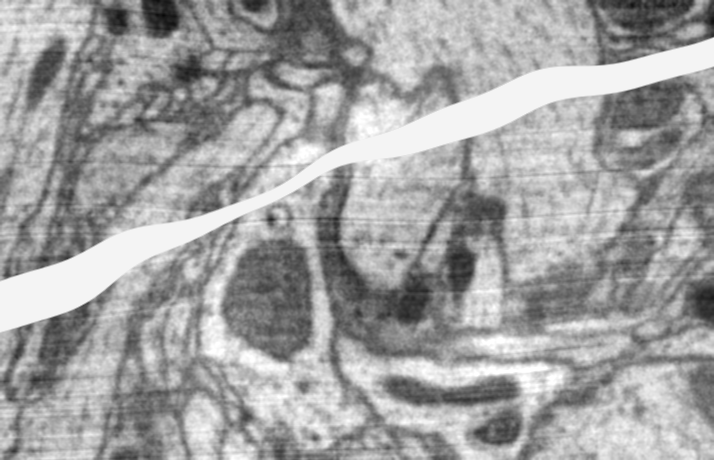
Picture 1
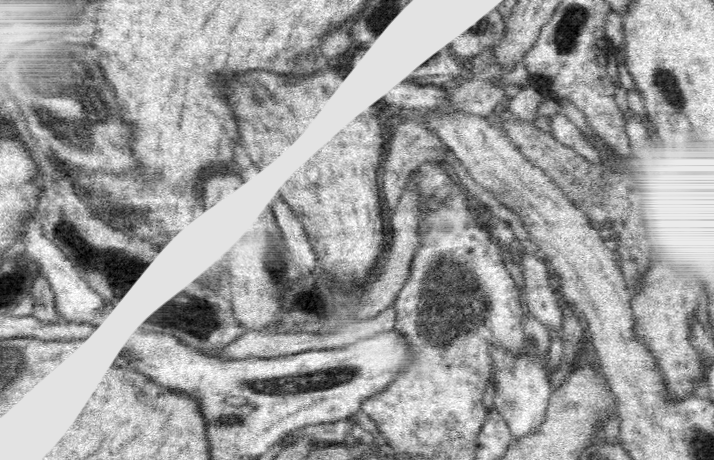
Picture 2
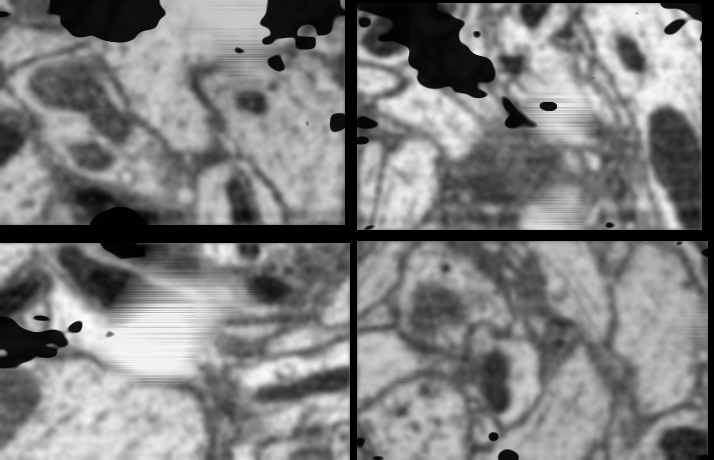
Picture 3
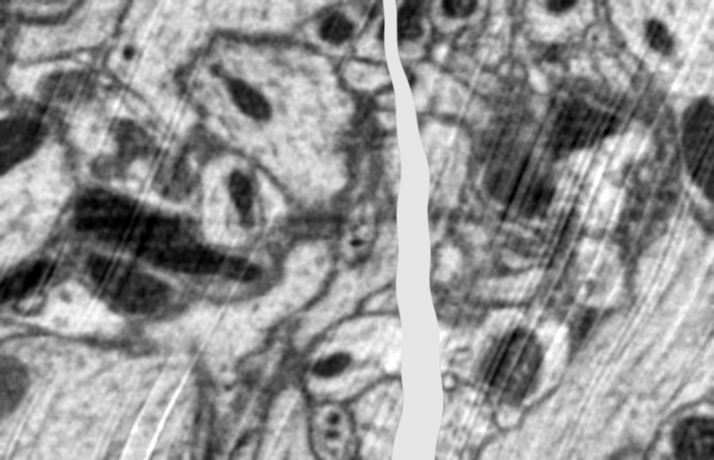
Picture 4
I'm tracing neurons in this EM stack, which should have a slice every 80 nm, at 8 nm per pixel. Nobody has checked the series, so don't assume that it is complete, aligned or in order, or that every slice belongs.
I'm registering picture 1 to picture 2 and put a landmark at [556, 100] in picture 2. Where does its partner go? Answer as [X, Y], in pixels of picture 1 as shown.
[172, 73]

